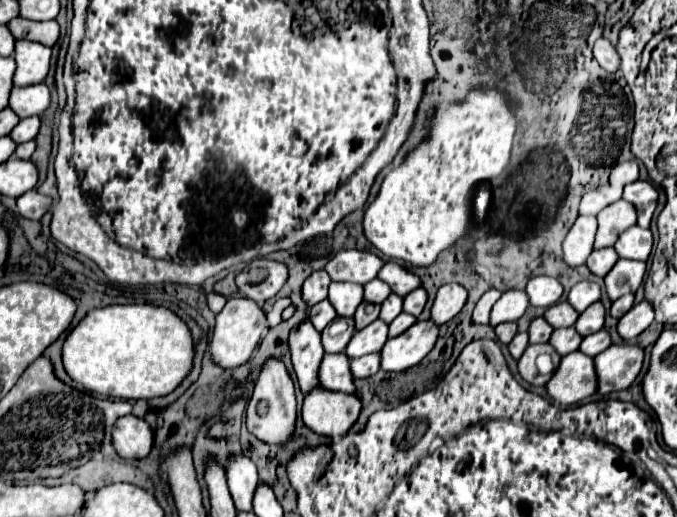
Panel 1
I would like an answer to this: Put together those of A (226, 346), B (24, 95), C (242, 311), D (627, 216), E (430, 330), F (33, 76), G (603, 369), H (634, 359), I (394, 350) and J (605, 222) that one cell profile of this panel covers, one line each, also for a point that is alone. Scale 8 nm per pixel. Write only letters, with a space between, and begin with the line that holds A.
A C
B
D J
E I
F
G H

